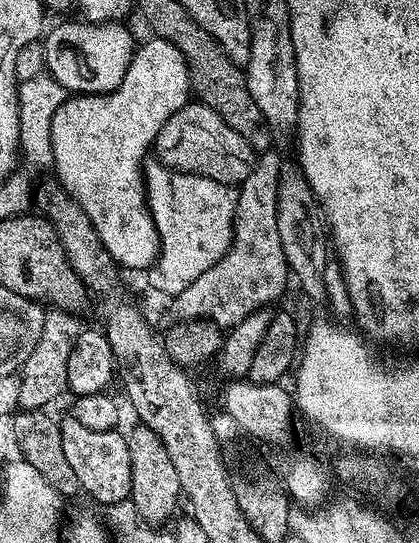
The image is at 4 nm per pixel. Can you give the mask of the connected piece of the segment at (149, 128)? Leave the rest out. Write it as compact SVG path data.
M151 36L150 41L146 41L137 46L130 62L130 68L124 75L123 83L118 90L106 94L92 94L90 96L74 95L71 96L60 107L60 111L56 113L52 121L52 151L54 152L53 172L56 171L56 180L58 184L64 187L64 191L68 191L68 195L72 195L72 199L84 211L84 215L88 215L88 219L99 231L104 231L104 240L106 250L114 256L114 260L119 266L130 269L138 269L141 265L149 266L158 260L158 232L154 226L154 220L150 214L150 207L146 203L146 187L144 184L144 162L147 160L148 154L151 152L154 140L160 135L160 131L166 123L172 120L177 113L185 105L191 104L192 88L190 85L190 72L186 66L184 55L180 55L180 51L176 51L176 47L172 47L172 43L168 43L162 37Z

